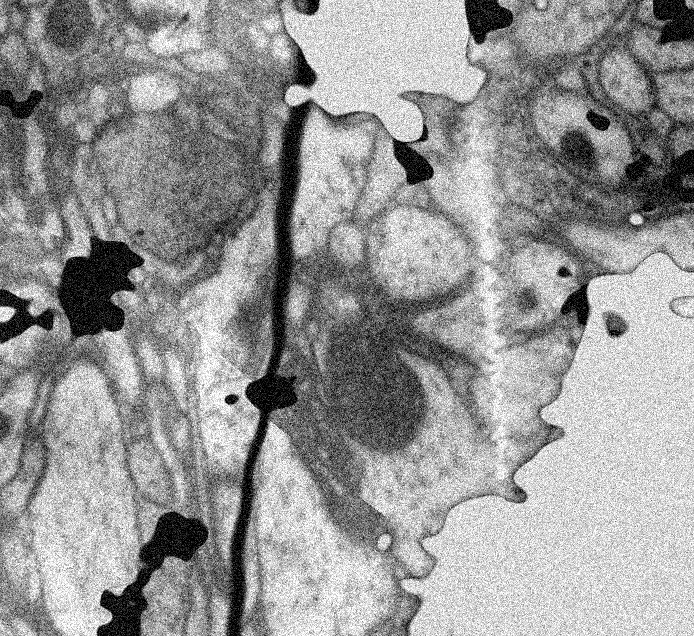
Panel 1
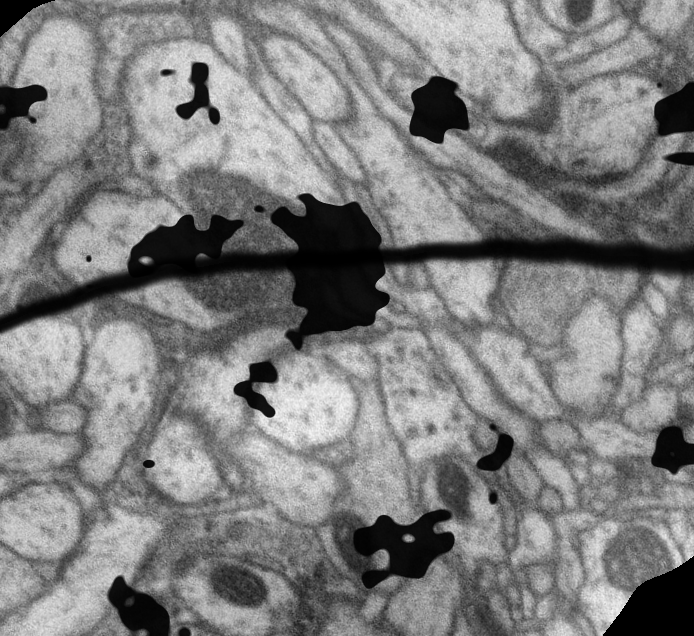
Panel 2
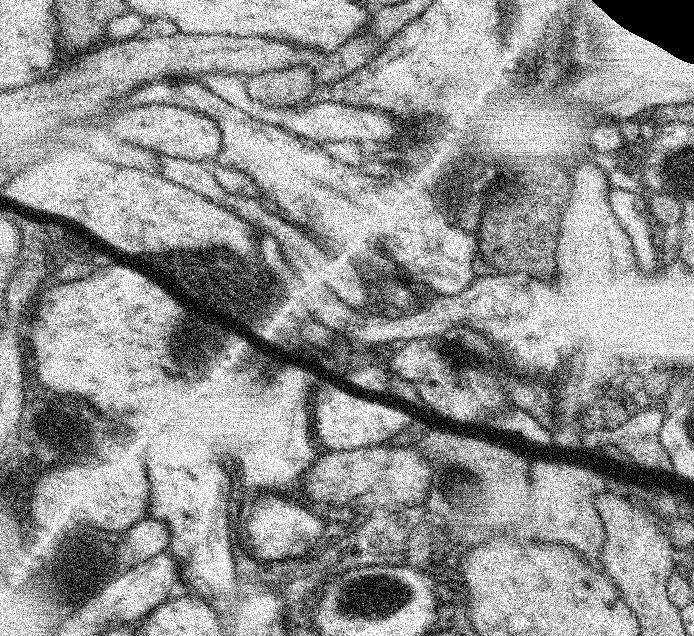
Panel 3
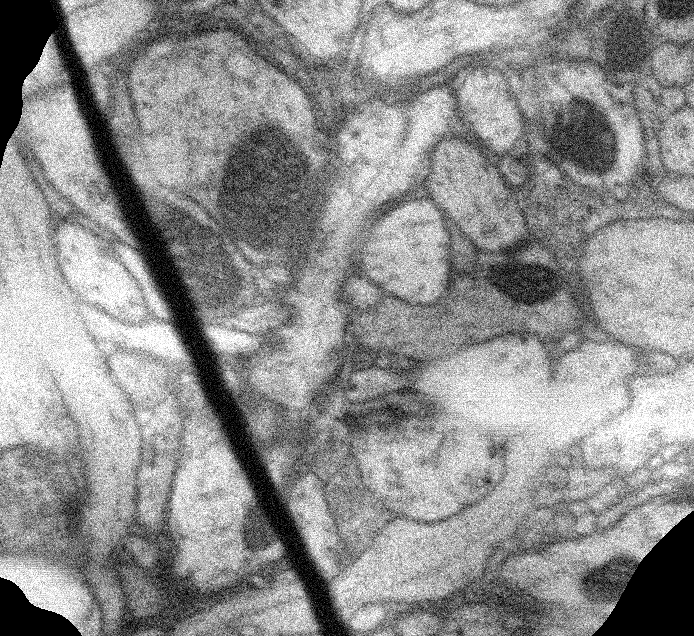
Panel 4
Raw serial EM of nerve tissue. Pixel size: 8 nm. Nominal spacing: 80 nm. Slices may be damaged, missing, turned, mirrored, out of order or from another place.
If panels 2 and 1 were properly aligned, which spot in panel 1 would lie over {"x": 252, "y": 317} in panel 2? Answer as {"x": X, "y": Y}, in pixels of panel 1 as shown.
{"x": 400, "y": 356}

